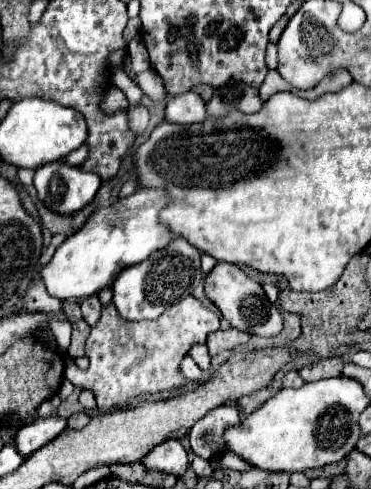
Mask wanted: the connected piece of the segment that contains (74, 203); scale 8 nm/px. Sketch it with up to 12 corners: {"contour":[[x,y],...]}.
{"contour":[[47,163],[35,173],[39,199],[55,213],[81,211],[101,177]]}

